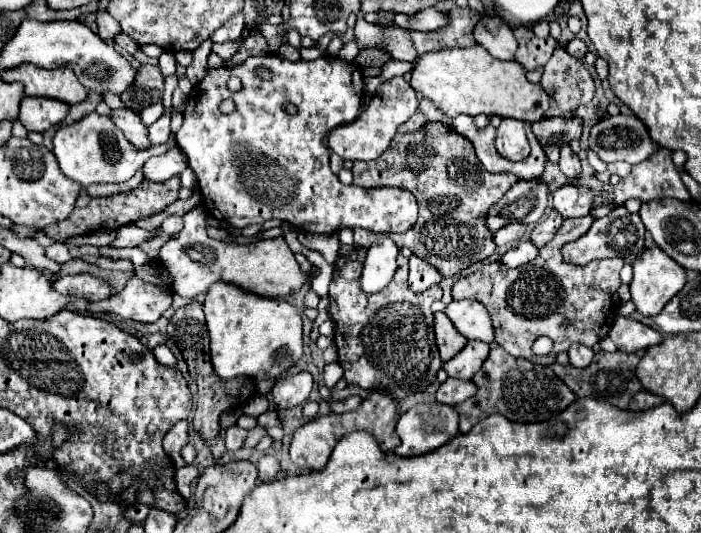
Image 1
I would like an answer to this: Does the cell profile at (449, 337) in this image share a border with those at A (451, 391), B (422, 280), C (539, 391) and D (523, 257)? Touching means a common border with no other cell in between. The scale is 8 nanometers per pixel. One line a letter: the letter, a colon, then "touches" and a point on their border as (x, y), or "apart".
A: apart
B: apart
C: apart
D: apart

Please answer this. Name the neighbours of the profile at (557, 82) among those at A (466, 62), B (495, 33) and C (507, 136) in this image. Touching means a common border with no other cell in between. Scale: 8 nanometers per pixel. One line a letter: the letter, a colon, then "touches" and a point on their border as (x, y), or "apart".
A: touches (544, 90)
B: apart
C: apart

